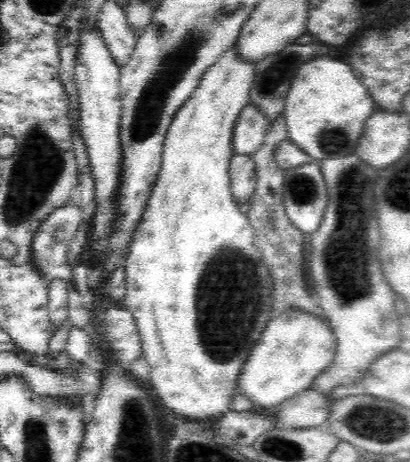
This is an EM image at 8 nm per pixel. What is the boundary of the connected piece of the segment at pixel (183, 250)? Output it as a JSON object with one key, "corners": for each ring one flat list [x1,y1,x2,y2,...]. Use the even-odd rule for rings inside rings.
{"corners":[[236,44,232,48,228,48,228,52,224,52,222,58,216,60,216,64,212,64,204,72,204,76,202,76,200,84,196,86,196,90,192,92,192,96,180,106,180,110,172,118,172,124,166,132,164,146,162,146,162,166,160,166,160,172,156,176,156,184,152,188,152,194,148,198,144,214,142,214,134,234,132,234,132,242,130,242,130,248,126,252,126,286,128,286,128,292,124,298,126,300,124,308,136,320,136,326,140,330,142,344,144,344,144,358,150,364,150,378,148,378,146,386,150,388,154,398,158,398,162,402,162,406,166,410,176,412,182,418,196,420,196,422,210,422,210,420,216,420,218,416,230,412,232,398,238,394,240,372,242,372,244,364,248,362,252,348,262,338,266,326,274,320,274,314,270,314,270,304,272,304,270,272,268,272,268,266,264,266,264,262,262,262,260,250,256,248,256,232,254,232,248,216,240,212,240,204,232,196,232,182,230,182,230,162,232,162,232,156,236,154,234,144,232,144,234,126,236,126,242,110,250,104,250,88,252,88,254,76,256,76,256,62,240,60]]}

